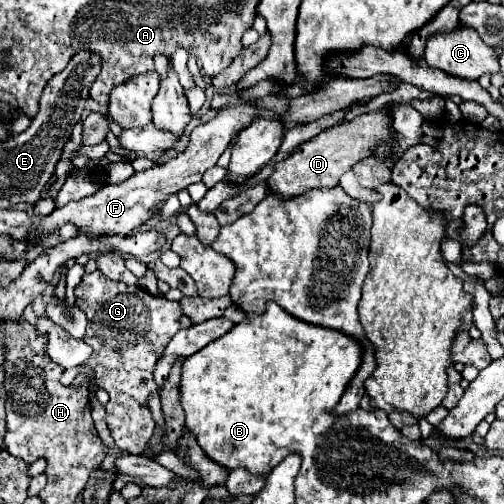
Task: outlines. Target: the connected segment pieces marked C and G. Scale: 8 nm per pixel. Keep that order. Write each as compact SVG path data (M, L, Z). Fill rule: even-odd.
M456 27L450 33L432 35L426 43L424 59L434 69L440 69L440 71L446 71L448 75L454 75L454 77L460 77L460 79L470 79L470 81L476 81L480 75L496 73L500 69L494 51L478 37L476 31L472 31L468 27Z
M100 271L84 275L74 293L78 307L88 317L84 343L94 349L86 365L94 369L96 385L110 395L110 401L106 403L108 429L114 437L114 443L122 451L140 455L156 427L148 407L148 397L160 391L152 379L154 365L164 353L172 335L182 327L190 327L192 323L182 313L180 303L154 297L138 285L130 287L120 281L110 281ZM134 327L150 327L150 333L138 333Z

